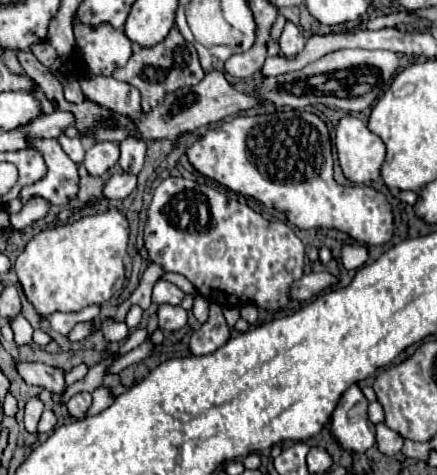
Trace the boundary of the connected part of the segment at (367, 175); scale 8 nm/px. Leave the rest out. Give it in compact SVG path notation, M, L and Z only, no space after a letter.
M342 116L336 126L336 152L344 176L352 184L370 184L380 176L386 146L356 116Z

